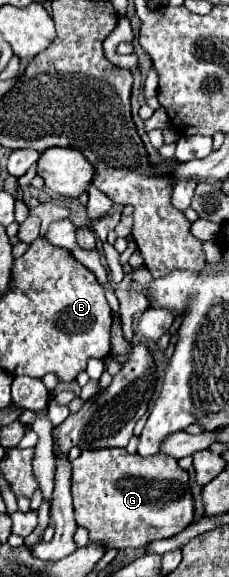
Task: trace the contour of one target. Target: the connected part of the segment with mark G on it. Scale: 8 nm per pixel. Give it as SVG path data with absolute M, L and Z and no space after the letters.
M84 449L78 459L72 461L72 497L74 497L74 511L76 511L76 523L90 533L90 543L104 543L108 549L126 549L126 547L144 547L156 539L168 539L176 533L180 533L184 527L188 527L194 519L194 497L188 485L188 471L178 467L178 461L170 455L154 455L148 459L142 459L140 455L130 455L126 449Z

